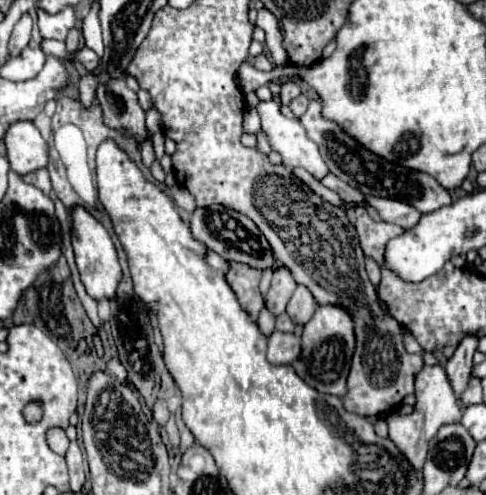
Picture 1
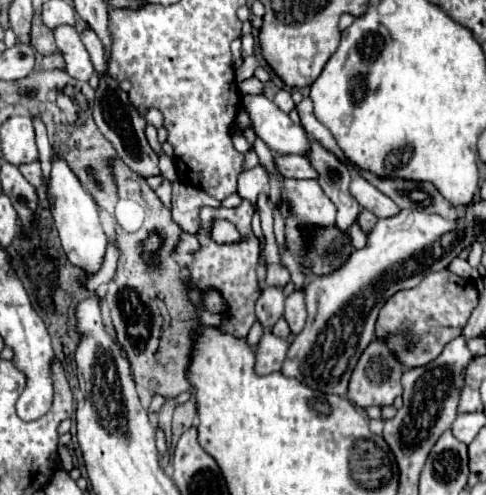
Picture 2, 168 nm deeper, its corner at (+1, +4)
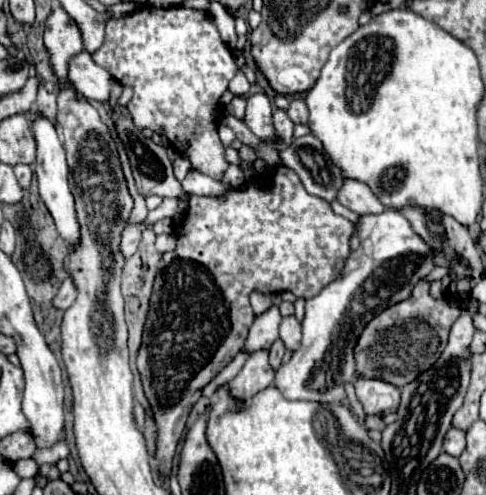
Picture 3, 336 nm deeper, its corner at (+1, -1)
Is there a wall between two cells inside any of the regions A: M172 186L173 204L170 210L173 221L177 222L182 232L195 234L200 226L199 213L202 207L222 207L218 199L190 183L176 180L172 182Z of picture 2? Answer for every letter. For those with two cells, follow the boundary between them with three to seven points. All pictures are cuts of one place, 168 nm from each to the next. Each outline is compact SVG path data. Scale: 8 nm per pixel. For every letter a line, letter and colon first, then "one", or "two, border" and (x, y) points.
A: one

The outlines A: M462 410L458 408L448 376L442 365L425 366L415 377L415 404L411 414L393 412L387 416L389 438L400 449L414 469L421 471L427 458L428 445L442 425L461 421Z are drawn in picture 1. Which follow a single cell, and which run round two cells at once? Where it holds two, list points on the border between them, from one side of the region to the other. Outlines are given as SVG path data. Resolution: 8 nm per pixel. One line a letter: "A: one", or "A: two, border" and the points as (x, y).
A: one

